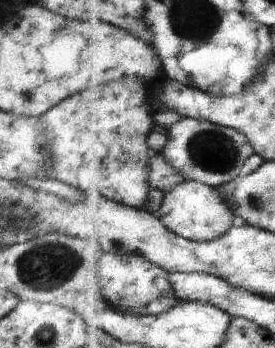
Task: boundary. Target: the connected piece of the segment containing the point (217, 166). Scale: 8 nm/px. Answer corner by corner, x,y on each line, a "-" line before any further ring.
186,117
168,130
164,147
166,159
188,180
202,182
217,189
233,186
246,163
257,154
254,144
238,129
228,128
211,121

